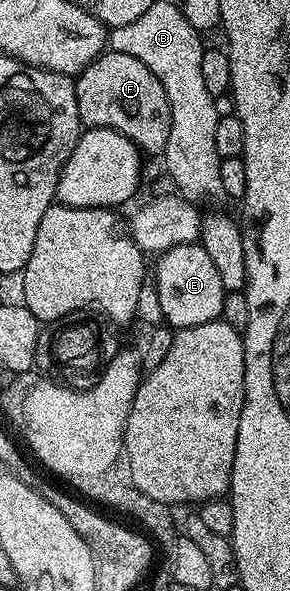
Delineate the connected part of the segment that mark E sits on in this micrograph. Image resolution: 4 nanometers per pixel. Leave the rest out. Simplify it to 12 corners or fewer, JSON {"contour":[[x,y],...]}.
{"contour":[[198,242],[158,256],[153,282],[172,328],[223,314],[221,273]]}

